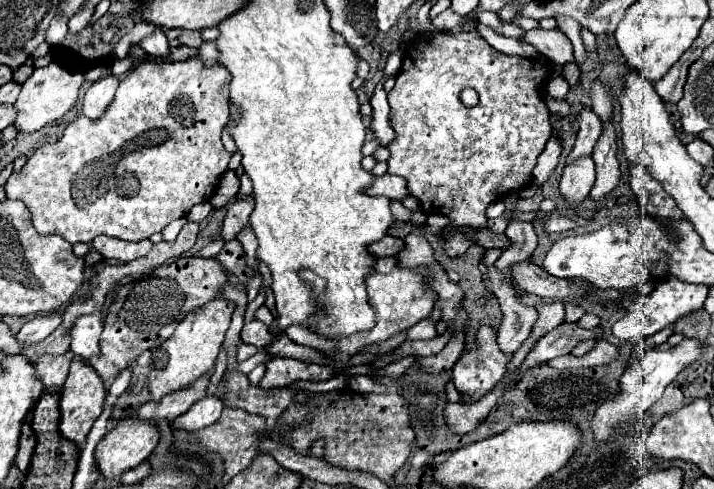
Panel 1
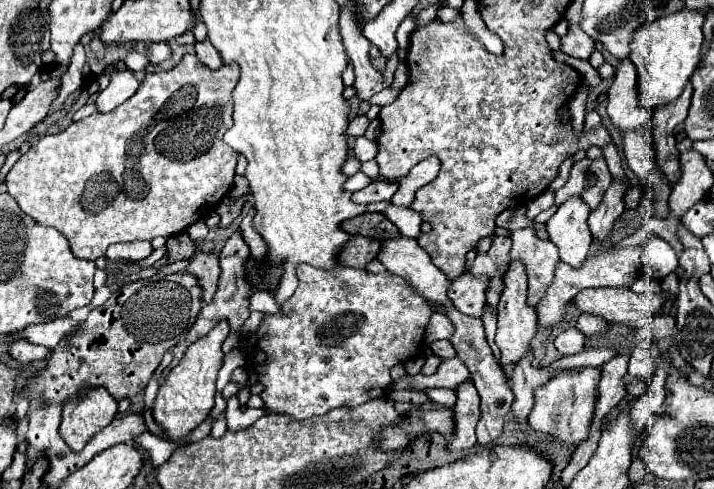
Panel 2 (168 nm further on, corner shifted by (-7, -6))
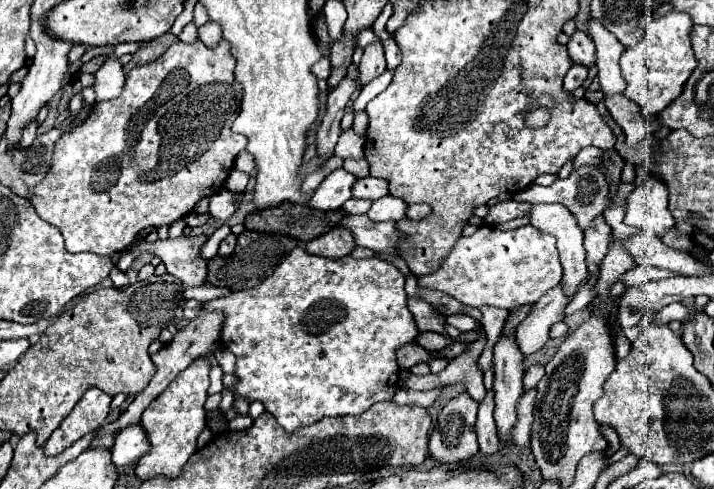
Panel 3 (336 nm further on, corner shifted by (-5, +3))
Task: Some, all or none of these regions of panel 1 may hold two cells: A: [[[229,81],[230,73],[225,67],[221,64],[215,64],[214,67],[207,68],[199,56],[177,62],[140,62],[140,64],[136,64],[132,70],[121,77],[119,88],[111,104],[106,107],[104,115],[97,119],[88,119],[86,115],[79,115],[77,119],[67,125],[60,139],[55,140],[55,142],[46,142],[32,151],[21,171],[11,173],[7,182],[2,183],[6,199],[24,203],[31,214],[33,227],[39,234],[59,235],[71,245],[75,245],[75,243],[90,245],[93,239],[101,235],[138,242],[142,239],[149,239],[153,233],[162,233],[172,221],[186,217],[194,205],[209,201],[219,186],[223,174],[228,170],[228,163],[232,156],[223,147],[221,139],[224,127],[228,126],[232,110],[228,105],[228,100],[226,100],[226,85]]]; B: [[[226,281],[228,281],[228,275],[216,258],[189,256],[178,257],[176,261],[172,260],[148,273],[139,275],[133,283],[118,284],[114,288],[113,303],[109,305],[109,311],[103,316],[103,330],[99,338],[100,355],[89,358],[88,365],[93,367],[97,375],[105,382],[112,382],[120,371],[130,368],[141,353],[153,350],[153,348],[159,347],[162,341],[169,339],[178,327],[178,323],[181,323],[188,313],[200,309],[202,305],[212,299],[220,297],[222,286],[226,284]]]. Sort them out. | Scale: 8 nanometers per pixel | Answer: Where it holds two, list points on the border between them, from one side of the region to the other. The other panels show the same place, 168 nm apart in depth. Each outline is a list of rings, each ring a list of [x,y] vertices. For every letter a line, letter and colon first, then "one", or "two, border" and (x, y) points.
A: one
B: one

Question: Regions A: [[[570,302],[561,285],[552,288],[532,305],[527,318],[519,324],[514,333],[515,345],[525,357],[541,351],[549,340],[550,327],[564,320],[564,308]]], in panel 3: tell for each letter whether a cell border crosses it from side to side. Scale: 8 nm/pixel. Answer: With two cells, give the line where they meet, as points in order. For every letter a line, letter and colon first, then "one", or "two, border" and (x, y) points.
A: one

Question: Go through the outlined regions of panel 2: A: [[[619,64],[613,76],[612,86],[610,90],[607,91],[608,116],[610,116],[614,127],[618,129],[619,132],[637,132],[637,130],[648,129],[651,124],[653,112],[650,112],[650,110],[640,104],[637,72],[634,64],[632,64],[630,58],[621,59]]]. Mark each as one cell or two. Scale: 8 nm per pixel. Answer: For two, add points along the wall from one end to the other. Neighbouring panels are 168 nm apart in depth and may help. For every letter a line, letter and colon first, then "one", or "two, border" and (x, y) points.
A: one

